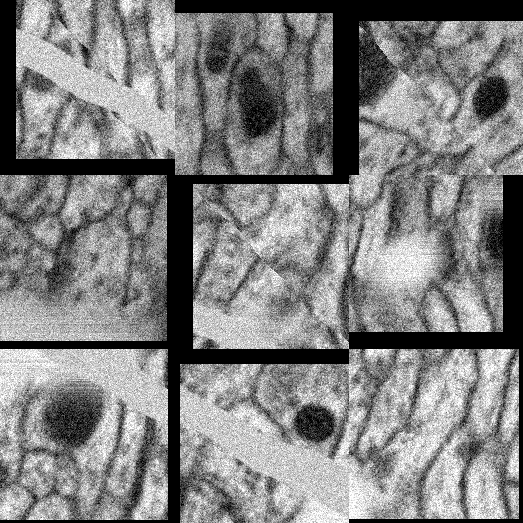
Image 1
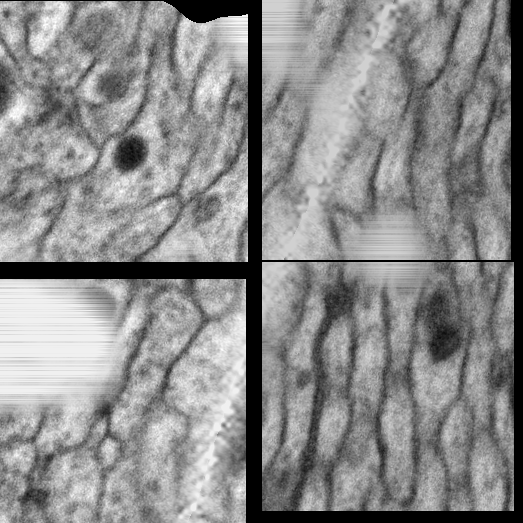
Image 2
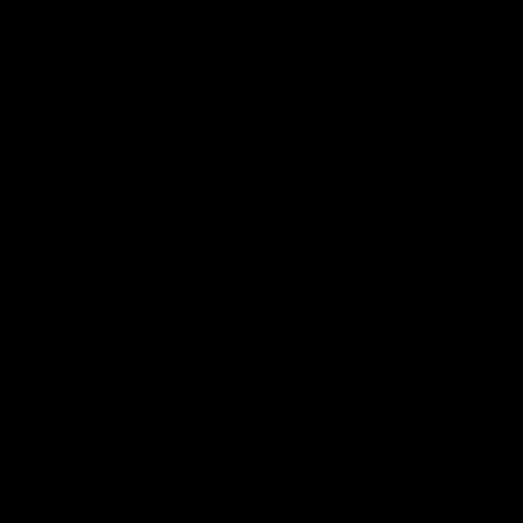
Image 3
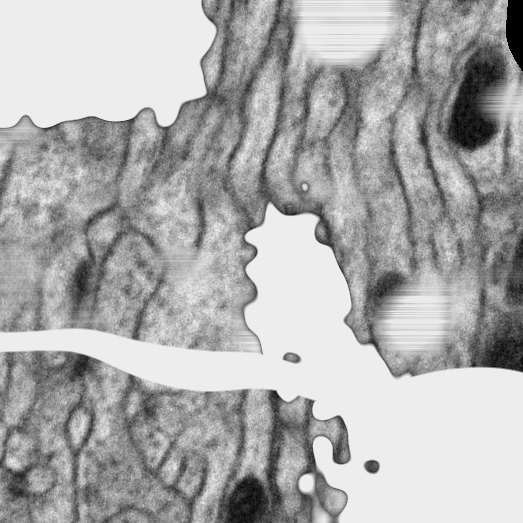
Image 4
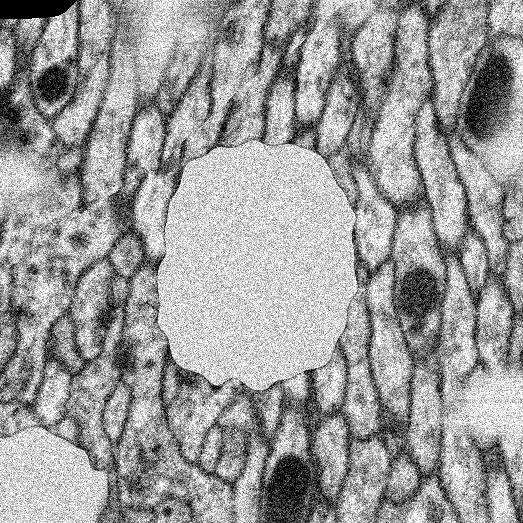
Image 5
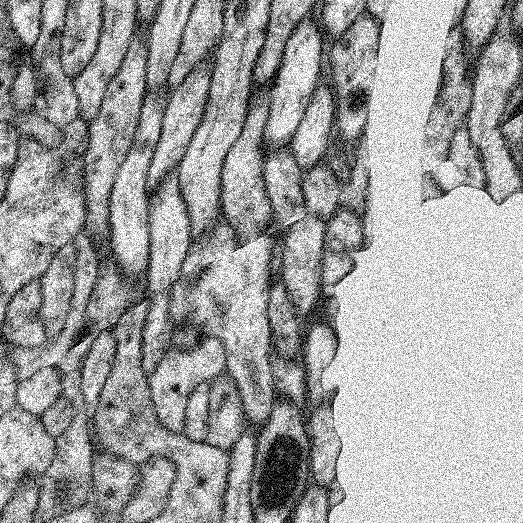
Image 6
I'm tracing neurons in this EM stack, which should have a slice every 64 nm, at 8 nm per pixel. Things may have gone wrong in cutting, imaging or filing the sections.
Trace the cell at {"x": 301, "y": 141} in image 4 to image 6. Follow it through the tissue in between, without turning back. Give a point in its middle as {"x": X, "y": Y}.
{"x": 283, "y": 177}

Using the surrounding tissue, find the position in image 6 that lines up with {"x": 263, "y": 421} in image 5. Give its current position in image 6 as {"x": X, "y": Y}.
{"x": 253, "y": 390}

